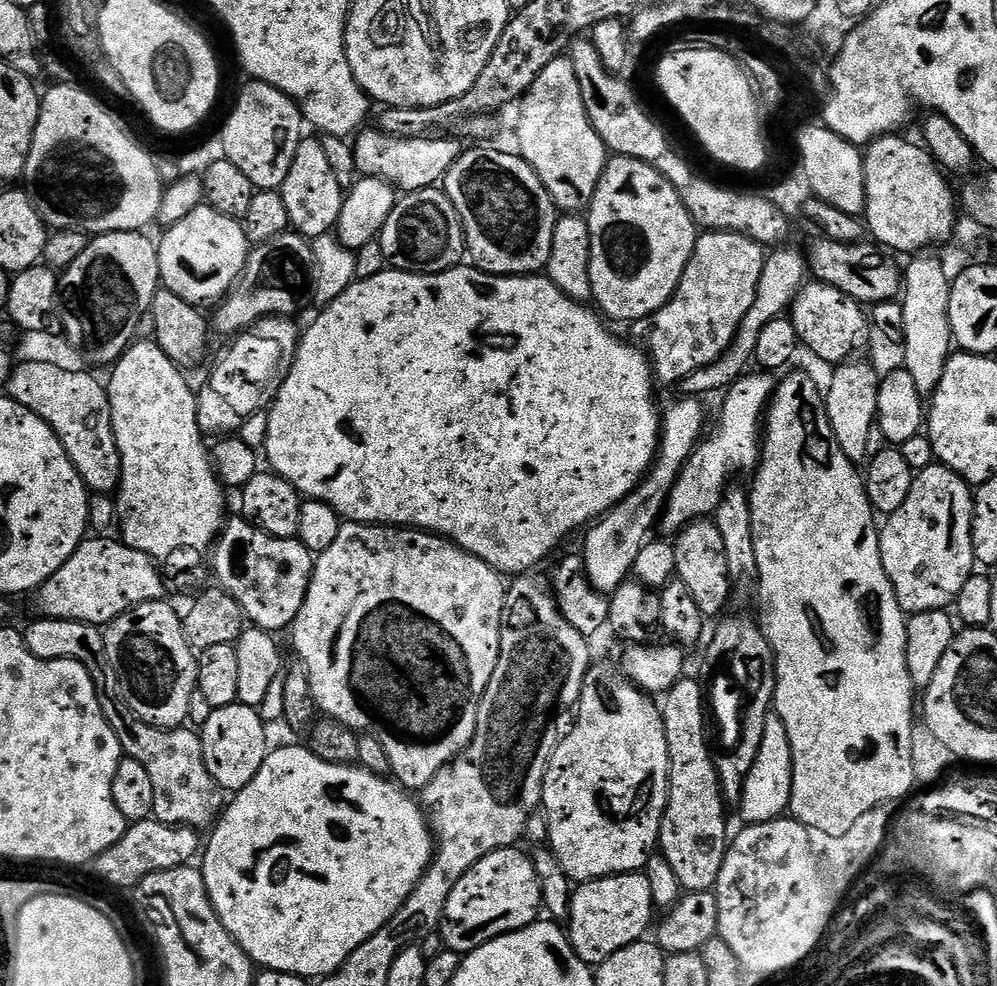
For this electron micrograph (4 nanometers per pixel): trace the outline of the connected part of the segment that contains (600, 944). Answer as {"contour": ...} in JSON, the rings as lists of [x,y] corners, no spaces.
{"contour":[[[643,871],[589,879],[572,894],[570,921],[580,936],[604,958],[649,935],[648,927],[658,913],[651,879]]]}

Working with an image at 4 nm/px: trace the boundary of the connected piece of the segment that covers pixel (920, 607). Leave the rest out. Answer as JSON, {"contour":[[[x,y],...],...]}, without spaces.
{"contour":[[[933,462],[927,468],[919,469],[916,481],[912,483],[910,494],[906,498],[906,502],[901,508],[895,509],[891,513],[892,516],[888,520],[888,525],[883,525],[882,539],[880,542],[880,551],[884,553],[884,565],[888,571],[888,576],[892,580],[892,584],[896,588],[896,594],[900,598],[900,603],[904,605],[905,609],[911,610],[913,613],[917,612],[935,612],[937,610],[944,610],[957,603],[957,596],[966,582],[974,575],[974,568],[972,564],[977,563],[976,551],[972,545],[972,516],[976,512],[976,502],[974,499],[974,488],[969,481],[965,480],[955,468],[949,466],[944,462]]]}

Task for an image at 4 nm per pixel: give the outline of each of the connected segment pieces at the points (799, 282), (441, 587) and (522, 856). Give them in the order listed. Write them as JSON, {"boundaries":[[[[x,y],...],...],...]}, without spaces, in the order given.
{"boundaries":[[[[782,248],[774,253],[771,251],[767,255],[754,305],[743,318],[742,326],[739,327],[734,342],[710,366],[697,368],[690,375],[681,377],[678,382],[681,395],[694,398],[716,390],[725,391],[731,387],[734,381],[740,379],[749,371],[750,362],[755,361],[758,340],[761,337],[762,330],[766,328],[770,321],[783,315],[793,305],[797,293],[804,286],[807,279],[805,277],[806,262],[808,264],[807,257],[804,258],[803,254],[796,248]]],[[[350,522],[341,527],[338,538],[334,538],[334,546],[327,548],[325,552],[319,553],[318,567],[312,584],[308,592],[308,602],[305,604],[305,615],[310,616],[312,624],[317,631],[317,636],[322,639],[324,648],[320,644],[312,644],[308,637],[308,632],[304,629],[304,618],[296,617],[293,620],[291,630],[294,638],[294,648],[297,654],[302,658],[302,666],[307,670],[307,676],[310,682],[310,690],[315,707],[320,709],[327,717],[340,721],[348,728],[357,732],[375,731],[376,724],[371,716],[356,701],[356,696],[351,686],[346,683],[348,677],[352,678],[352,684],[385,716],[388,720],[393,720],[399,729],[398,735],[404,742],[404,756],[391,761],[390,768],[400,777],[401,785],[408,790],[414,791],[425,789],[429,782],[433,780],[438,772],[447,768],[457,756],[461,756],[473,740],[476,739],[482,728],[482,712],[480,716],[480,707],[484,704],[484,695],[488,692],[488,687],[492,684],[492,679],[496,676],[496,667],[501,667],[502,656],[500,660],[500,643],[506,640],[506,609],[510,604],[510,588],[504,579],[505,573],[501,569],[491,565],[481,556],[475,556],[473,552],[467,552],[459,544],[451,539],[445,538],[437,533],[427,530],[421,530],[415,526],[389,526],[387,524],[377,524],[375,522]]],[[[520,846],[499,848],[486,854],[486,858],[478,861],[461,878],[452,892],[451,903],[454,905],[450,912],[451,919],[453,916],[454,919],[460,920],[465,927],[464,932],[468,935],[469,945],[485,944],[494,938],[505,936],[508,932],[516,932],[528,924],[537,923],[541,919],[544,908],[544,883],[540,880],[535,859],[531,855],[527,856]]]]}

